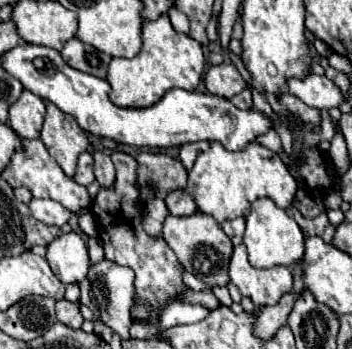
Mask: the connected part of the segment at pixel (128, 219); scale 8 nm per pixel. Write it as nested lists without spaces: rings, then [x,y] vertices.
[[[116,151],[112,153],[112,163],[116,167],[116,181],[108,189],[102,187],[90,207],[100,225],[98,239],[102,241],[104,257],[118,265],[130,267],[136,273],[134,305],[140,303],[140,299],[148,299],[148,303],[160,303],[160,299],[168,299],[168,295],[176,295],[180,287],[186,287],[182,281],[182,267],[164,239],[148,235],[142,227],[144,205],[140,203],[140,187],[136,187],[136,159]]]

